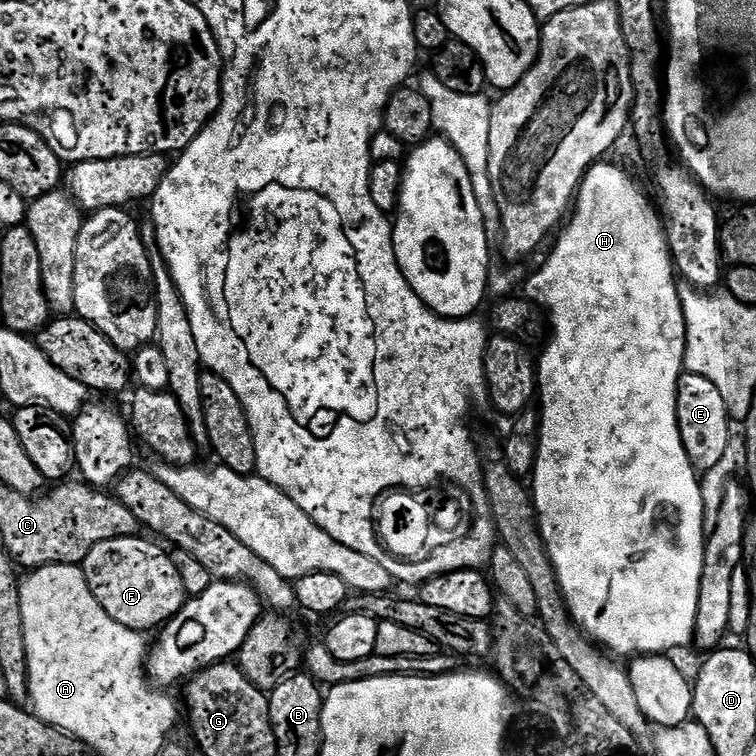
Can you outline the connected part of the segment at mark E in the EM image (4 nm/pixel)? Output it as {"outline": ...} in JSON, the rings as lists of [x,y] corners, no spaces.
{"outline":[[[685,371],[676,387],[676,417],[678,430],[682,434],[682,446],[686,446],[686,454],[697,473],[714,471],[728,452],[728,443],[732,440],[731,426],[733,427],[726,402],[722,402],[722,394],[718,394],[714,382]]]}

